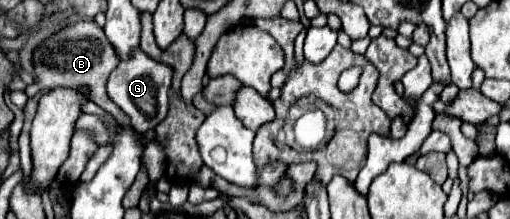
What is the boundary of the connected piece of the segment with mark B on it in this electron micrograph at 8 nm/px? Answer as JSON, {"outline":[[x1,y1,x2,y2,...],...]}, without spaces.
{"outline":[[75,22,63,32,55,34,49,38,43,46,37,48,35,52,35,74,37,80,33,86,27,86,25,94,31,98,39,90,53,90,57,86,67,86,67,88,79,88,79,86,89,86,91,88,91,100,111,112,117,120,123,120,127,128,131,128,131,120,127,120,127,114,115,106,115,102,107,96,107,80,109,74,117,68,119,58,115,56,115,48,111,48,111,42,105,38,105,32,101,26,93,22]]}

